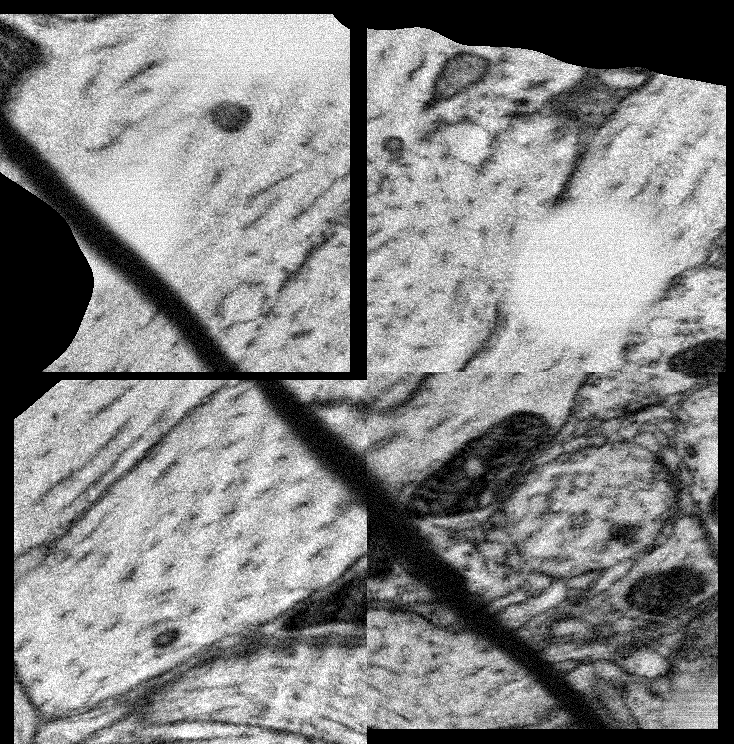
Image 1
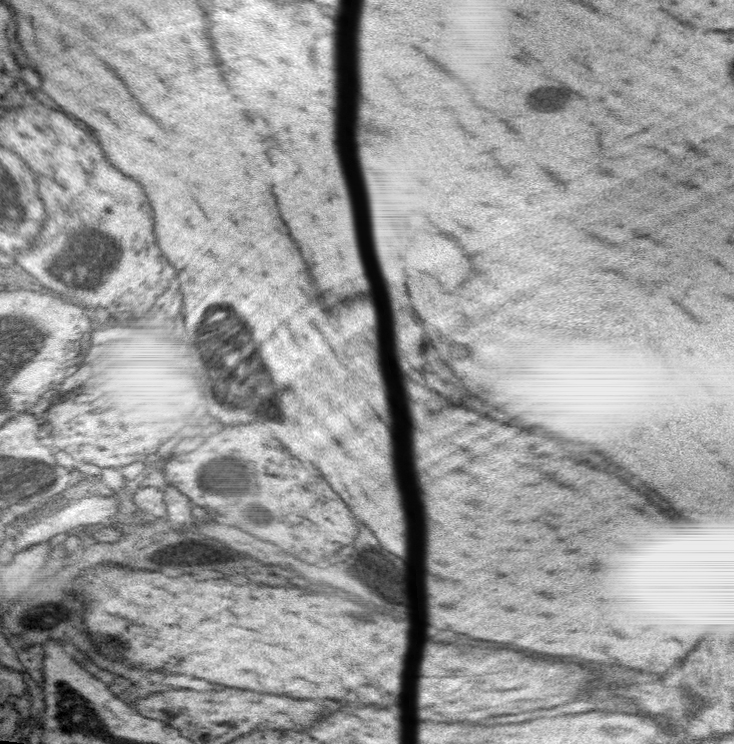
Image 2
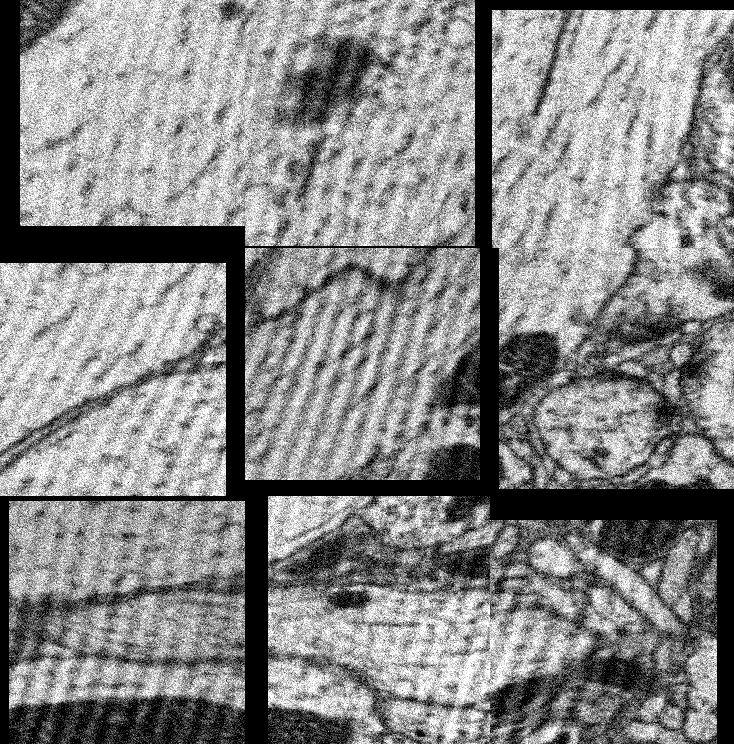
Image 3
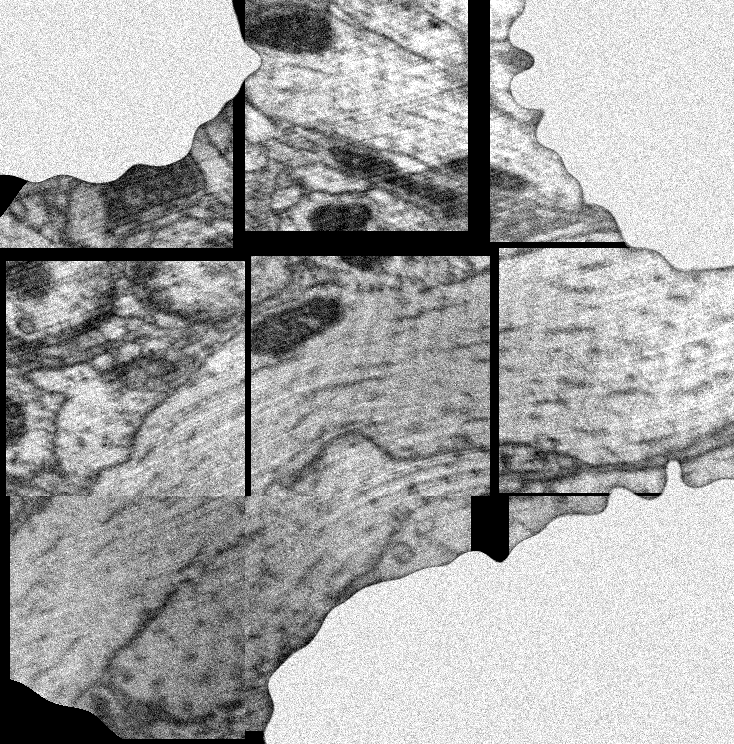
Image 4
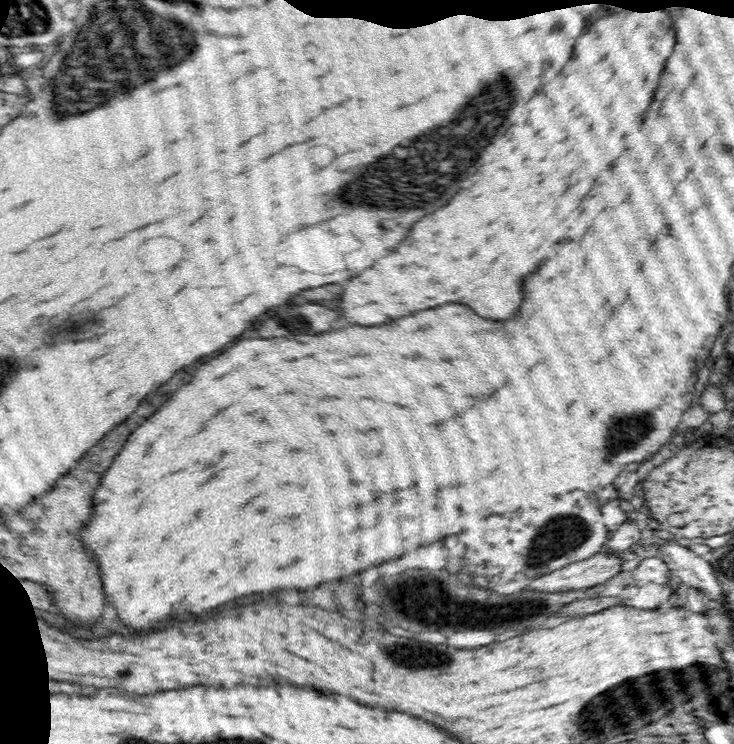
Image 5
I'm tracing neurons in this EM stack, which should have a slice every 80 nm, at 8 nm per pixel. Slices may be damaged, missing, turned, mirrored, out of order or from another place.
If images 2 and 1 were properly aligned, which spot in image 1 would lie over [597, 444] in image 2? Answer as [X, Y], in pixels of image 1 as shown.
[182, 415]

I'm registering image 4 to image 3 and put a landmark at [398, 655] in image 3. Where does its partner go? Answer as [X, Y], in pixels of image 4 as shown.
[452, 113]

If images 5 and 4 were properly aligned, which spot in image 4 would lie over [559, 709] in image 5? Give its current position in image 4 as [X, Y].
[337, 53]

